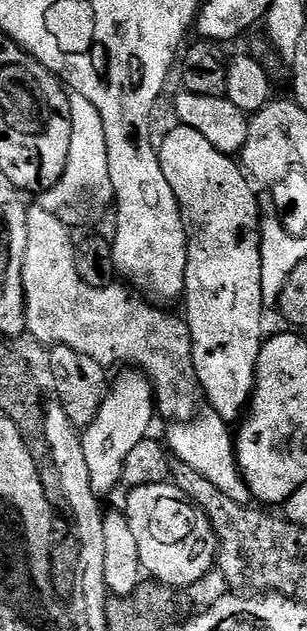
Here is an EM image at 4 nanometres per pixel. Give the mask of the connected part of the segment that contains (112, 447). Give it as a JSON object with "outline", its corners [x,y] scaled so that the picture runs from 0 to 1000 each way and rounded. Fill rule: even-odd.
{"outline":[[[397,590],[384,601],[355,607],[345,632],[293,675],[277,677],[267,688],[267,708],[274,710],[274,724],[287,727],[287,754],[300,761],[300,773],[322,786],[349,786],[371,775],[388,775],[397,761],[397,731],[492,686],[489,674],[508,664],[508,645],[502,640],[502,610],[485,599],[459,590]]]}

